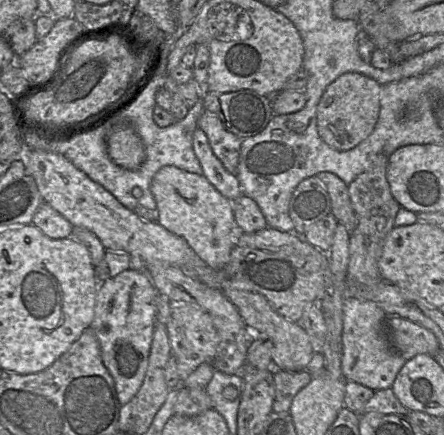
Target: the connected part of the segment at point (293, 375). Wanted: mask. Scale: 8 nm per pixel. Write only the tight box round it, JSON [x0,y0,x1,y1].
[273,370,313,412]

